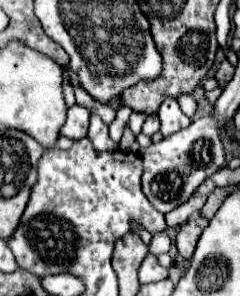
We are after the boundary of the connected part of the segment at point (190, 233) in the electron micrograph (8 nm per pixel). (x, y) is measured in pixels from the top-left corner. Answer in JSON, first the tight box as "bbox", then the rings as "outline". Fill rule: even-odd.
{"bbox":[176,217,208,259],"outline":[[[192,217],[184,225],[178,227],[178,231],[176,231],[176,247],[178,247],[178,253],[184,259],[192,257],[192,253],[196,249],[196,241],[198,241],[198,237],[204,231],[206,225],[208,225],[206,217]]]}

